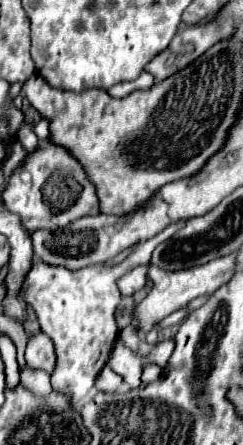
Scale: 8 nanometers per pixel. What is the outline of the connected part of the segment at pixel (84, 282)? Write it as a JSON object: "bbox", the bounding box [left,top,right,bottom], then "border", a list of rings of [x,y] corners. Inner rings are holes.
{"bbox":[23,224,181,406],"border":[[[173,224],[169,226],[169,230],[163,230],[161,234],[157,234],[157,238],[151,238],[149,242],[141,242],[133,250],[133,254],[129,254],[119,266],[113,266],[113,268],[89,266],[85,270],[71,272],[59,266],[49,266],[45,262],[33,262],[25,278],[23,298],[37,312],[41,330],[55,344],[57,368],[51,376],[51,386],[55,392],[65,394],[71,406],[89,402],[97,394],[98,389],[94,385],[95,378],[107,364],[113,342],[119,334],[115,316],[113,316],[121,300],[121,294],[115,284],[117,274],[125,274],[129,266],[139,266],[141,262],[149,262],[155,246],[171,238],[179,228],[181,224]]]}

